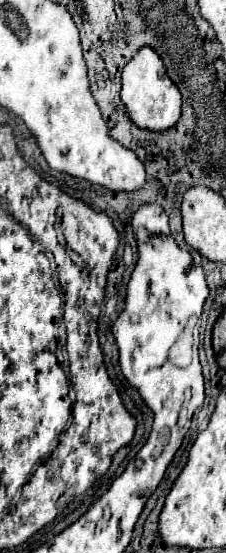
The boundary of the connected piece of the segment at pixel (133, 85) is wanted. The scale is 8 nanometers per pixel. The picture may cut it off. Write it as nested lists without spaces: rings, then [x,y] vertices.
[[[141,48],[123,68],[123,88],[121,102],[133,124],[151,132],[163,132],[173,128],[181,116],[181,94],[177,86],[167,76],[161,58],[151,48]]]

